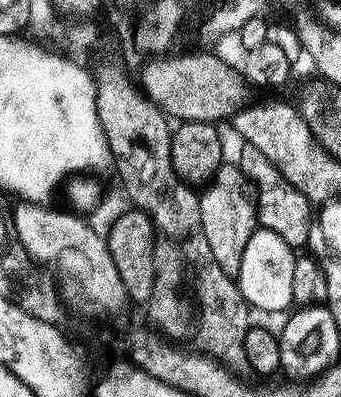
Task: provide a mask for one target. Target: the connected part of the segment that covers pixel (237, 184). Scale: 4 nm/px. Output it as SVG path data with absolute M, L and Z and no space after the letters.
M223 163L214 178L201 190L198 202L200 221L204 223L204 236L208 239L208 247L212 247L212 259L220 263L225 273L236 275L240 271L240 261L244 259L248 239L252 239L258 225L256 197L244 171L237 165Z

